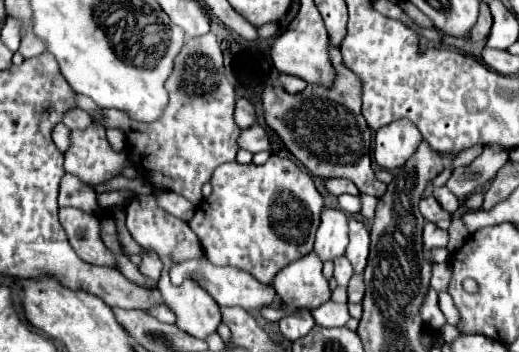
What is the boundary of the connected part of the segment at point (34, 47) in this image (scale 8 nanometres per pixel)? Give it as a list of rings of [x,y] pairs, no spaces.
[[[27,32],[27,36],[21,40],[21,46],[19,46],[19,54],[23,58],[33,58],[37,54],[41,54],[45,50],[45,46],[41,46],[41,42],[37,42],[37,38],[33,38],[31,32]]]

